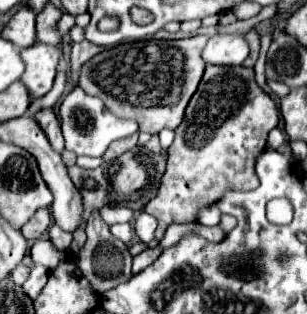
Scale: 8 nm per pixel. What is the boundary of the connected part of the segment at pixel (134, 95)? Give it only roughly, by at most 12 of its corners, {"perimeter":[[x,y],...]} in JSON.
{"perimeter":[[207,36],[103,50],[79,86],[141,132],[181,124]]}

